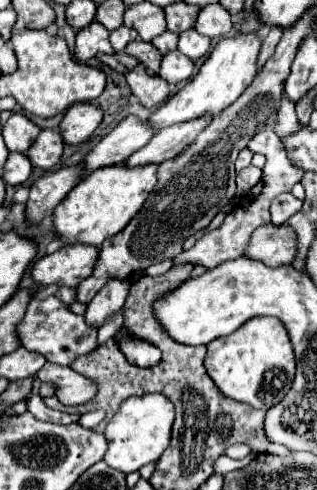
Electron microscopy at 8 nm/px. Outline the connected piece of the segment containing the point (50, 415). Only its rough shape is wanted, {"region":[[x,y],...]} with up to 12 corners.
{"region":[[39,395],[29,399],[29,411],[39,421],[73,423],[79,415],[49,409]]}

